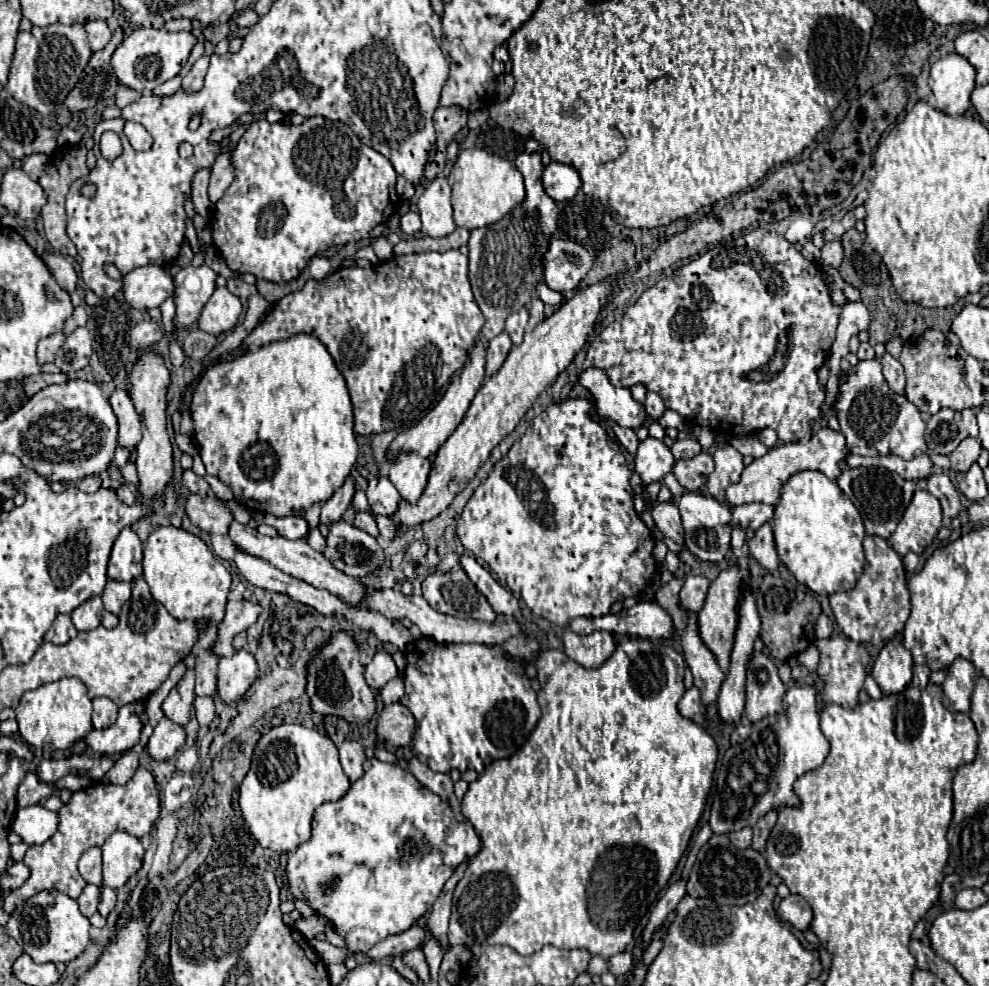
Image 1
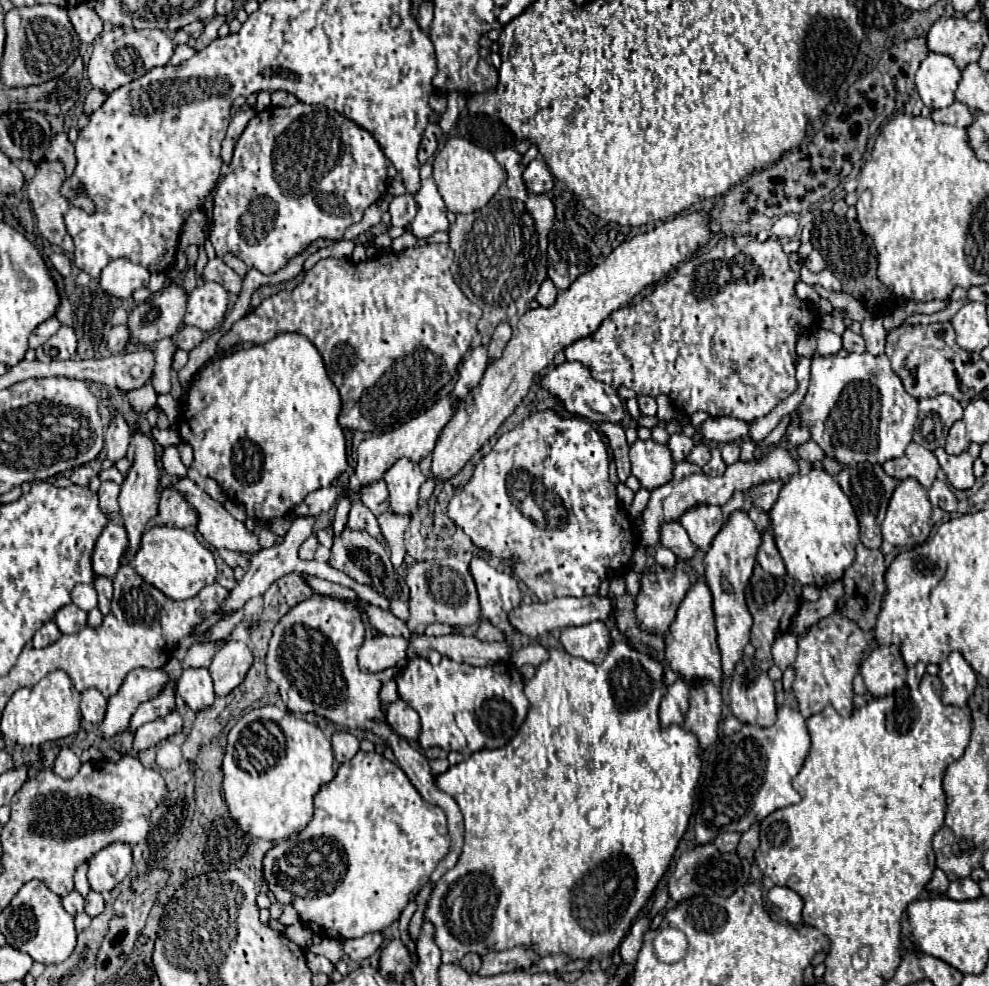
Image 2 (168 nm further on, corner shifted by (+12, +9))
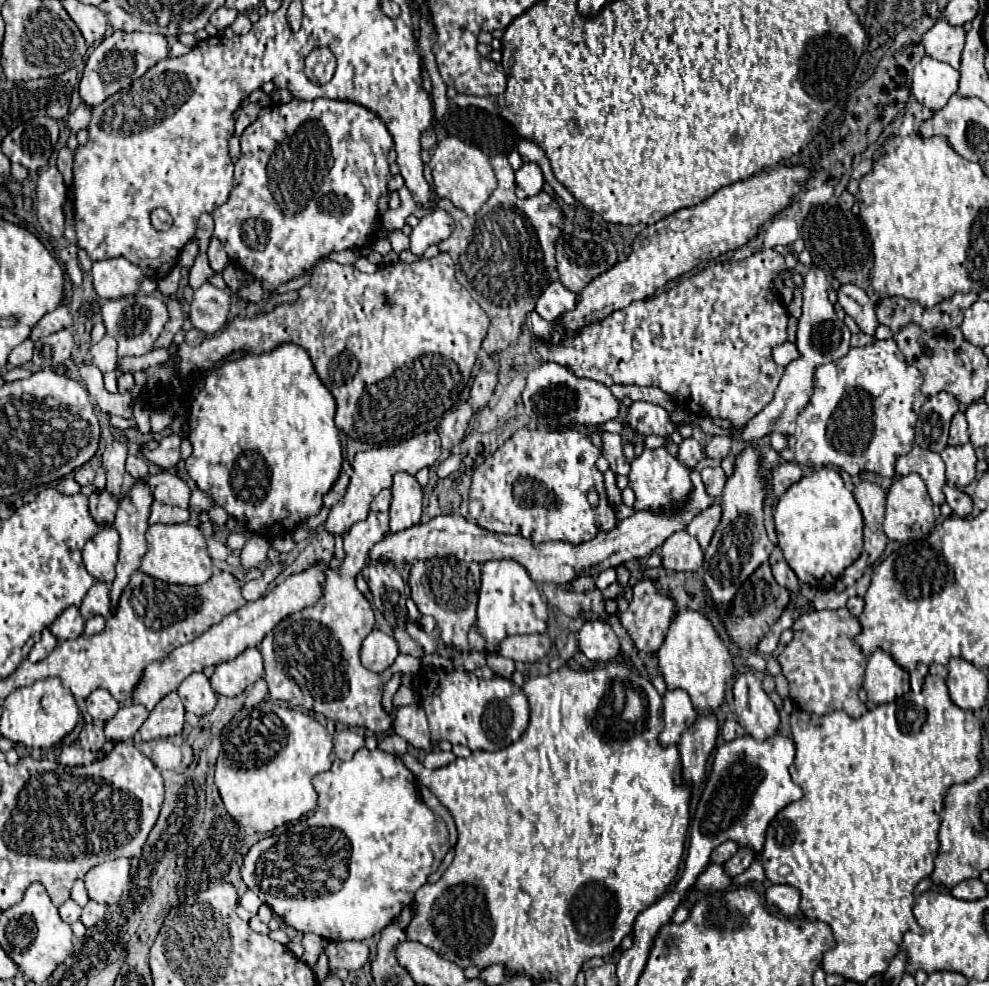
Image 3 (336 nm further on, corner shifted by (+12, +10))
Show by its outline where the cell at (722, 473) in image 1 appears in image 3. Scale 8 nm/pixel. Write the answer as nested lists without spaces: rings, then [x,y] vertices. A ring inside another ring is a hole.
[[[704,467],[700,471],[700,475],[702,475],[702,481],[704,481],[708,493],[712,497],[720,497],[724,491],[724,485],[726,485],[726,475],[724,475],[722,467]]]

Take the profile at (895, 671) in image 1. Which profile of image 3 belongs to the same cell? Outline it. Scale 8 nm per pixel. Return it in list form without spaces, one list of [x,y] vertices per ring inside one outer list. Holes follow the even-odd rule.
[[[878,649],[870,655],[862,687],[868,693],[868,701],[876,705],[894,701],[896,695],[910,691],[908,673],[884,649]]]

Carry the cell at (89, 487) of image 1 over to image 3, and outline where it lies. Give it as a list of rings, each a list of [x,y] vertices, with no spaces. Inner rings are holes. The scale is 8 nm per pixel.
[[[82,465],[80,469],[74,471],[74,479],[80,483],[80,485],[90,485],[94,481],[94,469],[90,465]]]

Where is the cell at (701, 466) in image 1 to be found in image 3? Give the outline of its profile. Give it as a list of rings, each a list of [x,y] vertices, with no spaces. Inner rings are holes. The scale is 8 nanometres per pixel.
[[[712,437],[706,445],[706,457],[714,459],[714,461],[722,461],[728,451],[730,451],[730,445],[732,445],[732,439],[730,437]]]

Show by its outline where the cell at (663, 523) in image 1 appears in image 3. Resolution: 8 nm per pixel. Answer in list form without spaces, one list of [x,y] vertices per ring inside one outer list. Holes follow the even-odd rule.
[[[676,531],[662,545],[662,567],[668,571],[698,571],[702,567],[702,547],[686,531]]]

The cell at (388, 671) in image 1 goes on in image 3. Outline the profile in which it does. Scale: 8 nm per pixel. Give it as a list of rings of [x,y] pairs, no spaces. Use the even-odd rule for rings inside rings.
[[[374,629],[362,643],[362,651],[360,651],[360,659],[362,659],[362,665],[370,671],[384,671],[388,669],[394,659],[400,655],[398,651],[398,643],[392,635],[380,631],[380,629]]]

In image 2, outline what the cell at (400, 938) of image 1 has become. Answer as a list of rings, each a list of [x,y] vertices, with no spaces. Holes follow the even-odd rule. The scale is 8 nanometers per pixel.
[[[380,932],[366,934],[366,936],[354,938],[354,940],[342,940],[342,952],[344,952],[344,958],[362,962],[362,960],[370,958],[382,946],[382,942],[384,942],[384,936]]]

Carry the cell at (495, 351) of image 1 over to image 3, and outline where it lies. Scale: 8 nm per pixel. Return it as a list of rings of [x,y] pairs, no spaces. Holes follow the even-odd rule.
[[[462,399],[454,411],[446,411],[440,427],[440,441],[442,449],[452,449],[456,443],[460,443],[466,435],[466,427],[474,415],[474,409],[466,399]]]

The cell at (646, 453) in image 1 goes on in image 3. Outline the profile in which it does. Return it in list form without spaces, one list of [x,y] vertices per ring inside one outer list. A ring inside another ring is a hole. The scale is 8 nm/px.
[[[664,447],[644,449],[638,457],[630,461],[630,487],[636,493],[634,509],[658,509],[658,505],[670,505],[670,501],[678,501],[678,497],[686,497],[690,493],[690,469],[672,457]]]

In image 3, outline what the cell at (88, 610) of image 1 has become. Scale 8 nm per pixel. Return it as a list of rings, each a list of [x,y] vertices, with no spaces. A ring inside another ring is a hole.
[[[68,607],[60,613],[60,617],[50,625],[50,631],[56,635],[58,641],[80,637],[84,631],[84,617],[80,615],[78,607]]]

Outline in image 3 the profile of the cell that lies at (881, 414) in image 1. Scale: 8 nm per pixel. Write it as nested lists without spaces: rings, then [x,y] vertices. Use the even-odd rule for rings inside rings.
[[[892,339],[874,341],[866,347],[852,347],[846,357],[816,367],[814,395],[808,405],[796,417],[796,461],[800,465],[836,465],[850,475],[862,471],[878,473],[882,477],[894,477],[894,463],[900,455],[906,455],[914,445],[914,425],[926,395],[920,393],[922,375],[912,365],[906,365],[902,353]]]

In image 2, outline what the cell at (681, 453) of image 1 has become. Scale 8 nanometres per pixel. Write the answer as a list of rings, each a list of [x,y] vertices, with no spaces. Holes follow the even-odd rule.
[[[672,434],[668,448],[670,448],[672,458],[674,458],[676,462],[684,462],[686,456],[690,454],[690,450],[694,448],[694,440],[688,438],[688,436],[684,436],[684,434]]]

